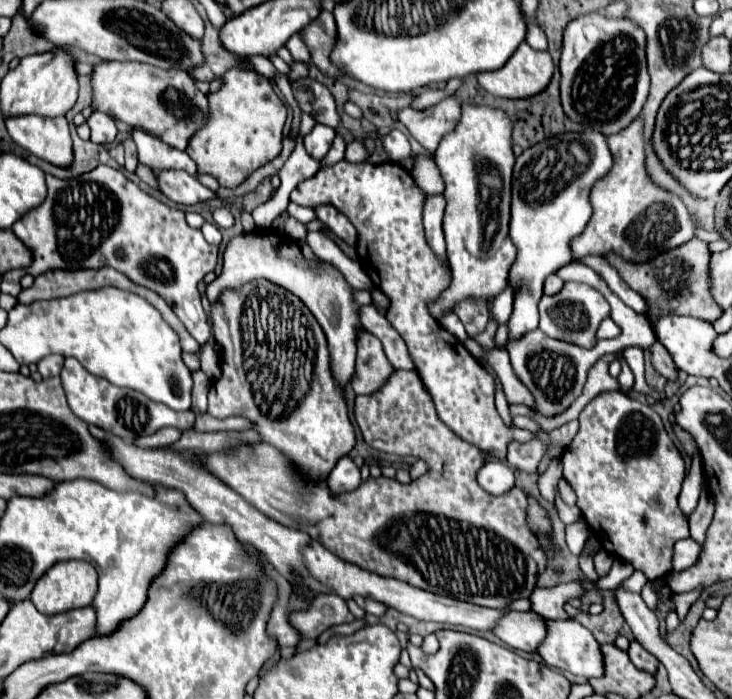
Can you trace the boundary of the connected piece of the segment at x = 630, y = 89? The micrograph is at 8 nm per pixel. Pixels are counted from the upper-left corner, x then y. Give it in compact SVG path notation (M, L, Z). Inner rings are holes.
M589 13L565 27L561 51L561 105L565 115L585 129L603 135L619 133L635 121L647 101L649 77L643 31L627 19L607 19Z

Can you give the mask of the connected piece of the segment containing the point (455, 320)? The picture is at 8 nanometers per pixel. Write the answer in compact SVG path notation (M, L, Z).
M451 309L441 317L441 321L439 321L439 323L441 323L449 333L462 343L468 338L463 323L459 321L459 317L457 317Z

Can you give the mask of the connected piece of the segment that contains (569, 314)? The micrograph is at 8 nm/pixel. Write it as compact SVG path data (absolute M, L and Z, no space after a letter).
M567 281L559 293L545 295L541 299L539 313L541 313L539 329L545 335L549 335L551 339L579 345L583 349L591 349L597 343L599 323L609 317L611 309L609 309L609 303L605 301L605 297L599 291L595 291L593 287L583 285L583 283L575 283L575 281Z

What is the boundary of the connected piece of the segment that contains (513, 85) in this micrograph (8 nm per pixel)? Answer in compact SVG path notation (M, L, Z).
M523 41L517 51L511 55L511 59L495 71L485 71L477 75L479 85L489 91L495 97L509 97L509 99L519 99L519 97L531 97L533 93L543 91L553 75L553 61L551 55L547 51L537 51L533 47L527 45L527 41Z

